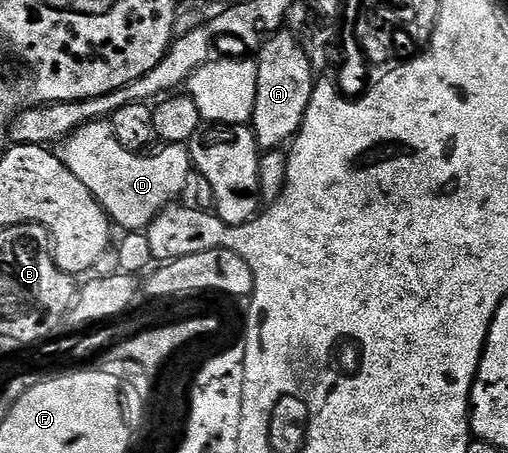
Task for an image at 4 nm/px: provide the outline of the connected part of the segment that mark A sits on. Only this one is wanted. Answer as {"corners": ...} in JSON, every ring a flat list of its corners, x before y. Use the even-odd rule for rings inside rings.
{"corners":[[283,30,274,33,257,49,256,63,256,106,249,122,259,149,278,150,289,145,298,135,300,126,308,114,308,102,314,97,316,83,315,65,310,63,308,54,298,45,294,33]]}

